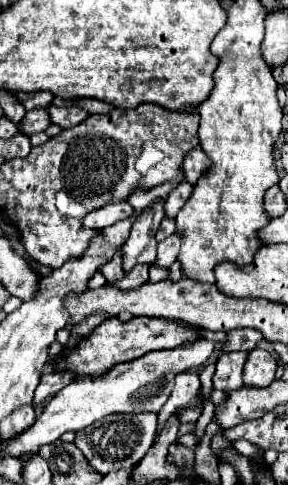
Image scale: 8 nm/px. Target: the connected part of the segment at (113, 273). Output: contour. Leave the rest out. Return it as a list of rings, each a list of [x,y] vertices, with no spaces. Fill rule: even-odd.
[[[116,252],[114,260],[110,264],[106,264],[104,268],[100,268],[100,272],[106,276],[108,282],[116,282],[116,280],[124,278],[124,270],[120,268],[120,252]]]

